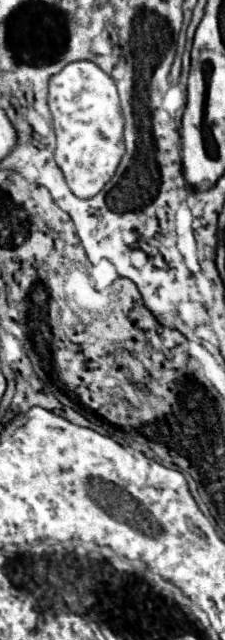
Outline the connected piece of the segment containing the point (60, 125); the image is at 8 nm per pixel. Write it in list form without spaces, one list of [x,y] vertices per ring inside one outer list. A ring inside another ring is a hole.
[[[91,61],[69,63],[49,81],[49,109],[57,133],[55,161],[61,167],[69,189],[77,197],[89,199],[111,181],[125,151],[125,119],[115,81]]]

